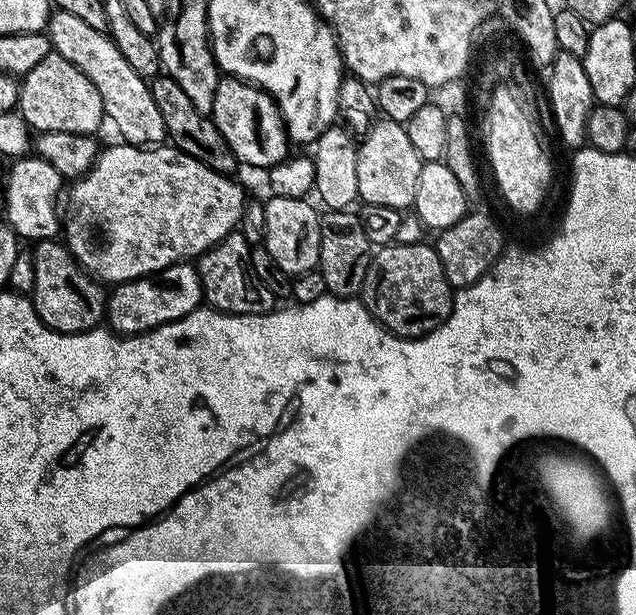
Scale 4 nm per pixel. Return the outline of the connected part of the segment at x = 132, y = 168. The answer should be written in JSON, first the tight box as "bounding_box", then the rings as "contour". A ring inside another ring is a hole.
{"bounding_box":[62,142,246,286],"contour":[[[116,142],[113,148],[108,148],[97,155],[91,168],[75,181],[76,184],[66,192],[66,219],[62,224],[62,240],[68,252],[79,262],[81,268],[94,280],[99,280],[105,286],[125,284],[143,276],[152,276],[161,272],[166,266],[191,261],[199,258],[207,248],[212,248],[221,240],[237,231],[240,219],[244,213],[246,195],[238,185],[223,172],[215,172],[206,167],[202,162],[190,158],[190,154],[180,152],[171,146],[137,146],[127,142]]]}

